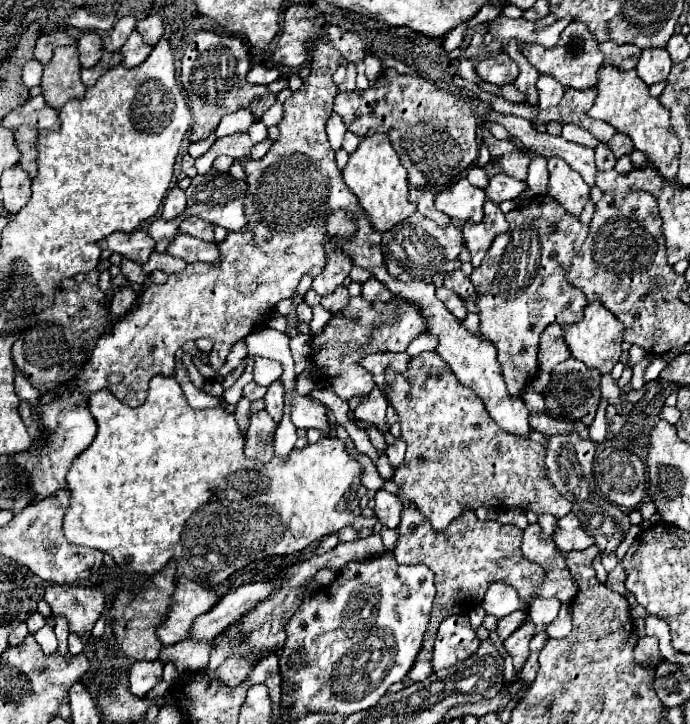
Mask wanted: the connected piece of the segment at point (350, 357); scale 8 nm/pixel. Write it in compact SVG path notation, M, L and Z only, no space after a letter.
M362 296L350 298L348 308L328 320L322 334L312 338L312 362L326 372L326 382L342 400L370 394L376 386L370 372L364 372L360 360L374 352L404 352L406 346L424 332L424 318L414 304L392 298L388 302L370 304Z

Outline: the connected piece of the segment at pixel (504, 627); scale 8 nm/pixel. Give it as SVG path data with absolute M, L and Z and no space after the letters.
M516 610L516 612L512 612L512 614L504 616L504 618L500 618L498 624L496 624L496 632L498 632L500 640L506 640L526 618L528 618L528 614L520 612L520 610Z

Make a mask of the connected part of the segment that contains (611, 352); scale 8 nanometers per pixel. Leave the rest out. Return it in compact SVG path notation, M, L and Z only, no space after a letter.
M588 304L584 308L584 320L576 322L576 324L568 324L562 326L564 330L564 342L568 342L568 350L576 360L582 360L588 368L596 368L602 374L608 374L614 364L618 362L620 354L622 354L622 332L624 326L618 322L618 318L606 310L602 304Z

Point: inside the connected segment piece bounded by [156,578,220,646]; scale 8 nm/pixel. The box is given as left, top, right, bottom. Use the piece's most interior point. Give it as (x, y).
(191, 599)

